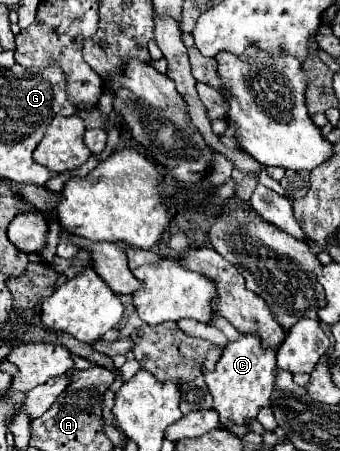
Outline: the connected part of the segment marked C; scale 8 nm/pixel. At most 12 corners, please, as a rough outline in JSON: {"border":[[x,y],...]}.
{"border":[[258,336],[230,342],[202,372],[220,428],[270,406],[276,352]]}

